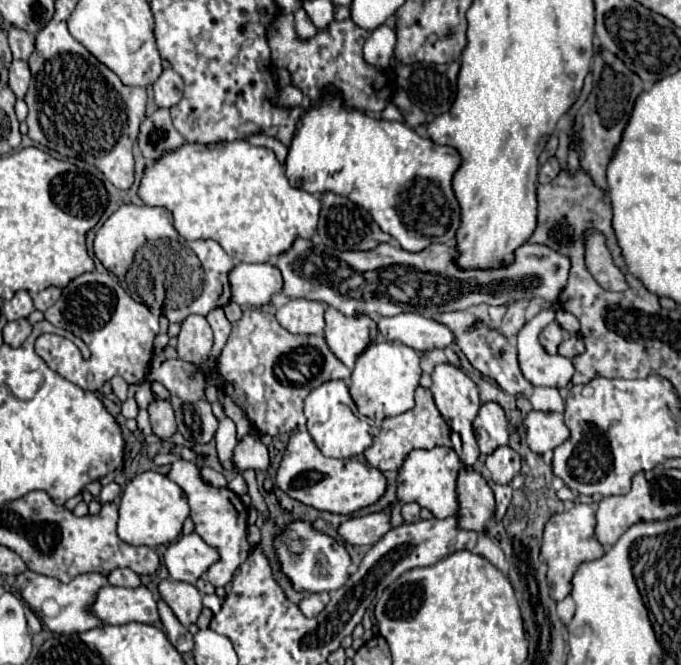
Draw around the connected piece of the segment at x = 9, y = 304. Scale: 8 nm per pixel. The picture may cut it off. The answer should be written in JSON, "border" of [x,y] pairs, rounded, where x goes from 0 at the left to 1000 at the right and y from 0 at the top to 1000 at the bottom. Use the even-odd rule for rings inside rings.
{"border":[[[26,438],[21,444],[21,450],[9,453],[9,459],[6,459],[6,471],[9,471],[12,483],[41,477],[47,468],[50,468],[50,456],[47,456],[47,447],[41,438]]]}

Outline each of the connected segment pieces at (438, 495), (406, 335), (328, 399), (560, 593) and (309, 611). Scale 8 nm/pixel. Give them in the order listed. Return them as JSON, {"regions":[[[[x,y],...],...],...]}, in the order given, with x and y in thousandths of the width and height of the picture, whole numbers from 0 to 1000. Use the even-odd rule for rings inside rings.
{"regions":[[[[637,672],[634,678],[605,678],[599,690],[593,690],[593,699],[584,705],[584,753],[587,756],[614,756],[617,762],[626,762],[634,768],[640,780],[664,777],[673,765],[670,753],[670,714],[678,702],[675,687],[655,672]]],[[[587,471],[579,477],[558,477],[555,498],[570,513],[593,516],[611,528],[620,525],[652,525],[664,516],[664,498],[617,471]]],[[[490,570],[464,582],[446,600],[446,624],[452,630],[452,651],[479,687],[520,687],[546,669],[549,633],[529,624],[505,573]]],[[[846,756],[834,768],[811,774],[808,783],[802,786],[793,835],[805,853],[803,872],[808,883],[811,883],[808,895],[811,895],[814,904],[825,904],[828,898],[837,895],[837,889],[840,889],[840,865],[846,862],[846,853],[852,853],[852,847],[872,844],[872,841],[881,841],[887,835],[884,820],[872,808],[872,786],[875,783],[872,783],[869,762],[855,759],[855,756]]],[[[455,892],[438,907],[438,913],[449,928],[464,928],[482,910],[482,904],[485,904],[482,892]]]]}

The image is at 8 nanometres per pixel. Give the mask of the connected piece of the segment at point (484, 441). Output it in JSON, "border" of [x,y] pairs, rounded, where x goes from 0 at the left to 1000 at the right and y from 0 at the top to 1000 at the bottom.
{"border":[[[711,606],[696,630],[696,654],[705,672],[708,690],[717,687],[728,672],[746,669],[746,633],[731,606]]]}

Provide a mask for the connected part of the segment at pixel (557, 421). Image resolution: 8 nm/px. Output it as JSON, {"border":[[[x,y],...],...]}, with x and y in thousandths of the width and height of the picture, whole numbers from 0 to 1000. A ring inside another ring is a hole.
{"border":[[[778,618],[769,630],[769,642],[772,642],[772,654],[775,654],[775,660],[772,660],[775,672],[793,684],[808,675],[816,675],[837,654],[834,642],[828,639],[825,621]]]}

